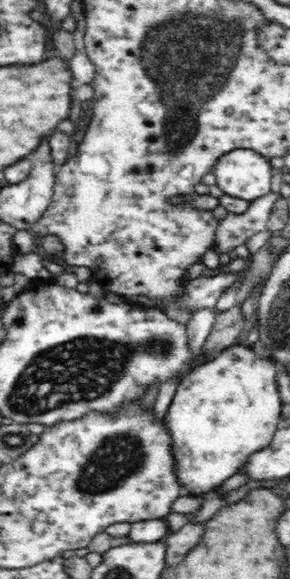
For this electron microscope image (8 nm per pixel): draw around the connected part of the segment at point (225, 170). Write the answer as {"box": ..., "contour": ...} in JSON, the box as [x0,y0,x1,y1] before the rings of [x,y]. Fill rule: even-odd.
{"box":[213,149,272,202],"contour":[[[235,149],[226,153],[214,165],[213,173],[216,185],[235,198],[250,202],[272,191],[269,158],[250,149]]]}

